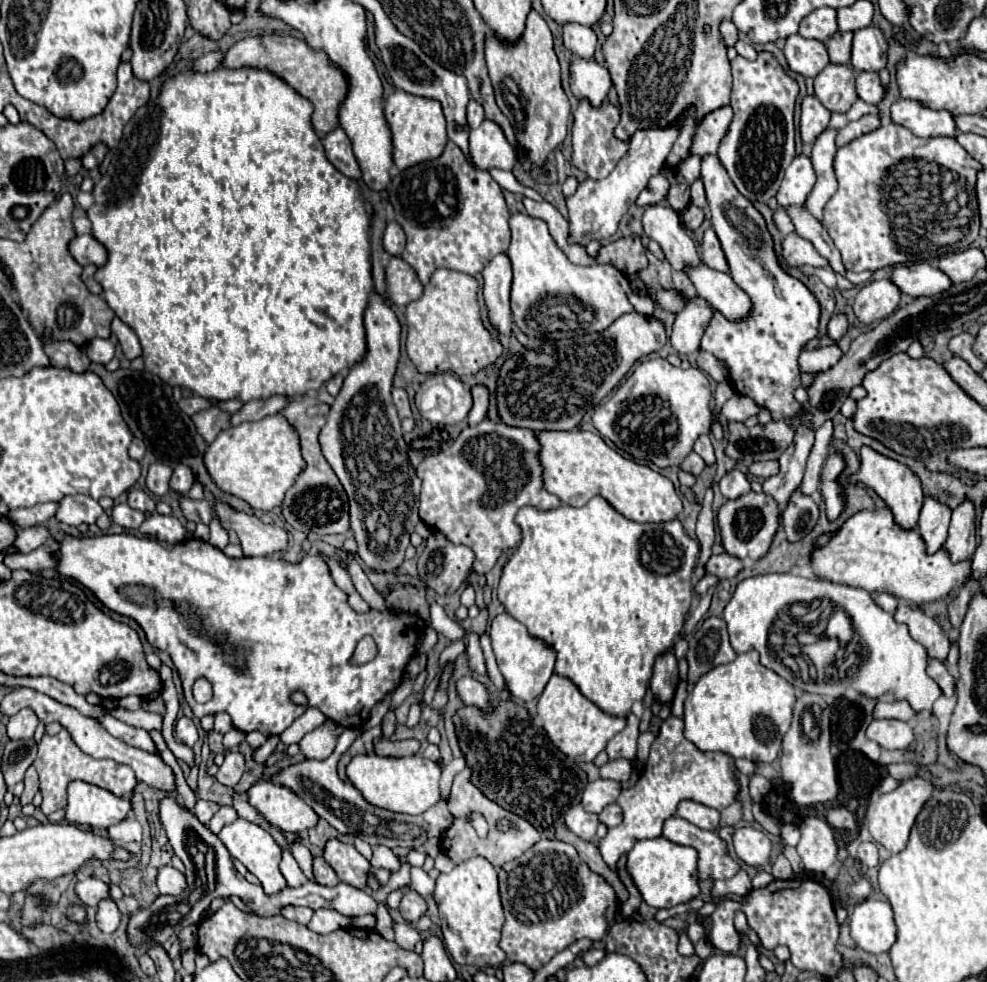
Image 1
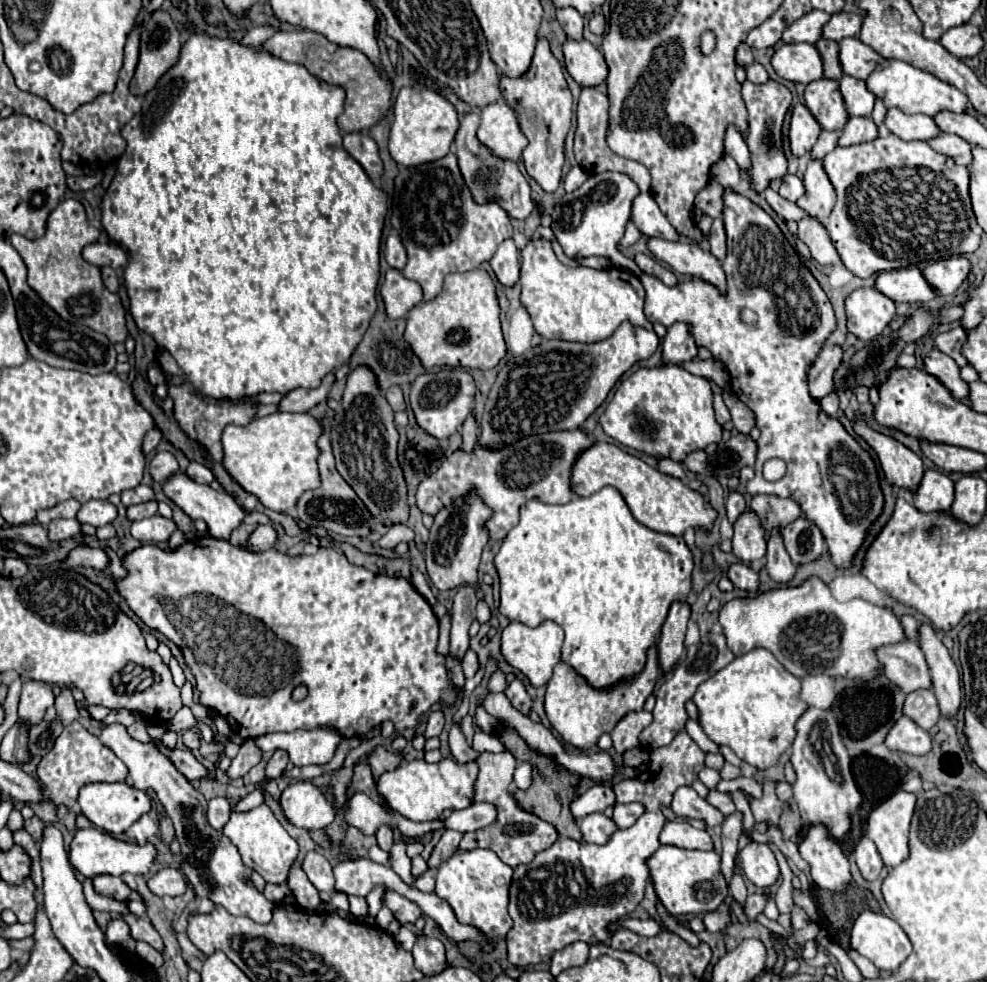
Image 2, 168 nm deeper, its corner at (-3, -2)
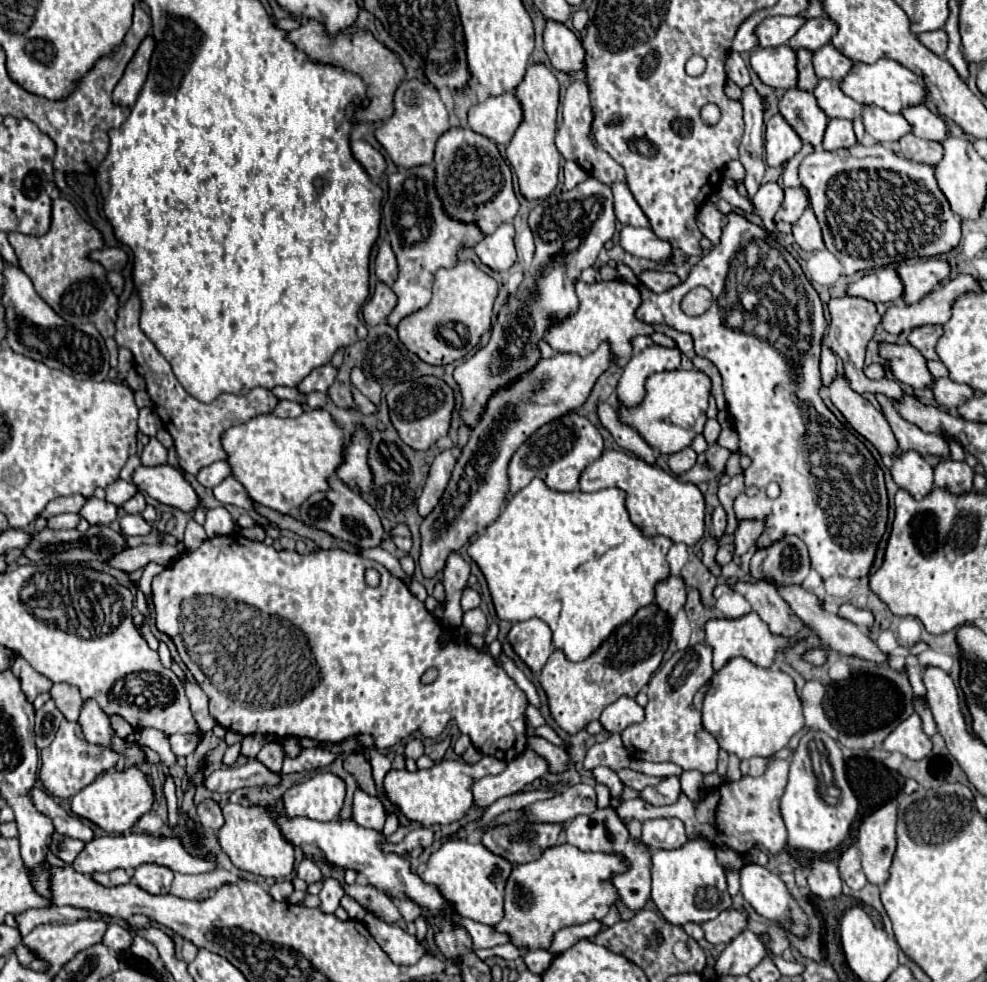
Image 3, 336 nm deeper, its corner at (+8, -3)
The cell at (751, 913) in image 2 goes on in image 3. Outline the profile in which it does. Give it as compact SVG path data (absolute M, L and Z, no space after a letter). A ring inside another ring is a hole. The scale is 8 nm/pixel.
M728 909L722 911L716 919L708 921L702 925L706 941L710 943L730 943L746 925L746 915L744 911L736 911L736 909Z

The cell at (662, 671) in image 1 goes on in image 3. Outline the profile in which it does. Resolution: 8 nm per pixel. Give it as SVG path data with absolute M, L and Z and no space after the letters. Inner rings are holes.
M668 575L666 579L656 583L656 603L658 607L664 607L668 615L676 615L684 603L686 603L686 583L682 577Z

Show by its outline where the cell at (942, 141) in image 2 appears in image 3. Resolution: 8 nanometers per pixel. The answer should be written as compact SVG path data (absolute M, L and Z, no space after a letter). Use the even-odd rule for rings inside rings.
M906 133L898 139L898 153L912 163L924 165L936 165L942 155L938 141L926 141L912 133Z

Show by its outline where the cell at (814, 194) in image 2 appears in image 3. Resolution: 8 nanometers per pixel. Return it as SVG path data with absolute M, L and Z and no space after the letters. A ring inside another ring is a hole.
M786 189L782 207L774 215L774 223L786 221L786 223L796 223L800 215L804 213L804 207L808 207L808 195L804 195L804 189Z

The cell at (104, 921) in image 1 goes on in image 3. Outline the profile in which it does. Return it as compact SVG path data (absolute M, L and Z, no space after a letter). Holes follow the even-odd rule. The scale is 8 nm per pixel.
M110 923L110 927L108 927L102 943L104 943L106 947L110 947L112 951L118 951L118 953L120 953L120 951L130 949L132 939L134 939L134 937L132 937L132 933L130 933L128 929L120 927L118 923Z

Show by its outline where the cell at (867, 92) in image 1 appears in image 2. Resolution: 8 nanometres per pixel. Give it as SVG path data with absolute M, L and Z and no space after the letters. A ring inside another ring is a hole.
M843 76L839 84L847 112L851 116L871 116L875 106L875 94L867 88L865 80Z

